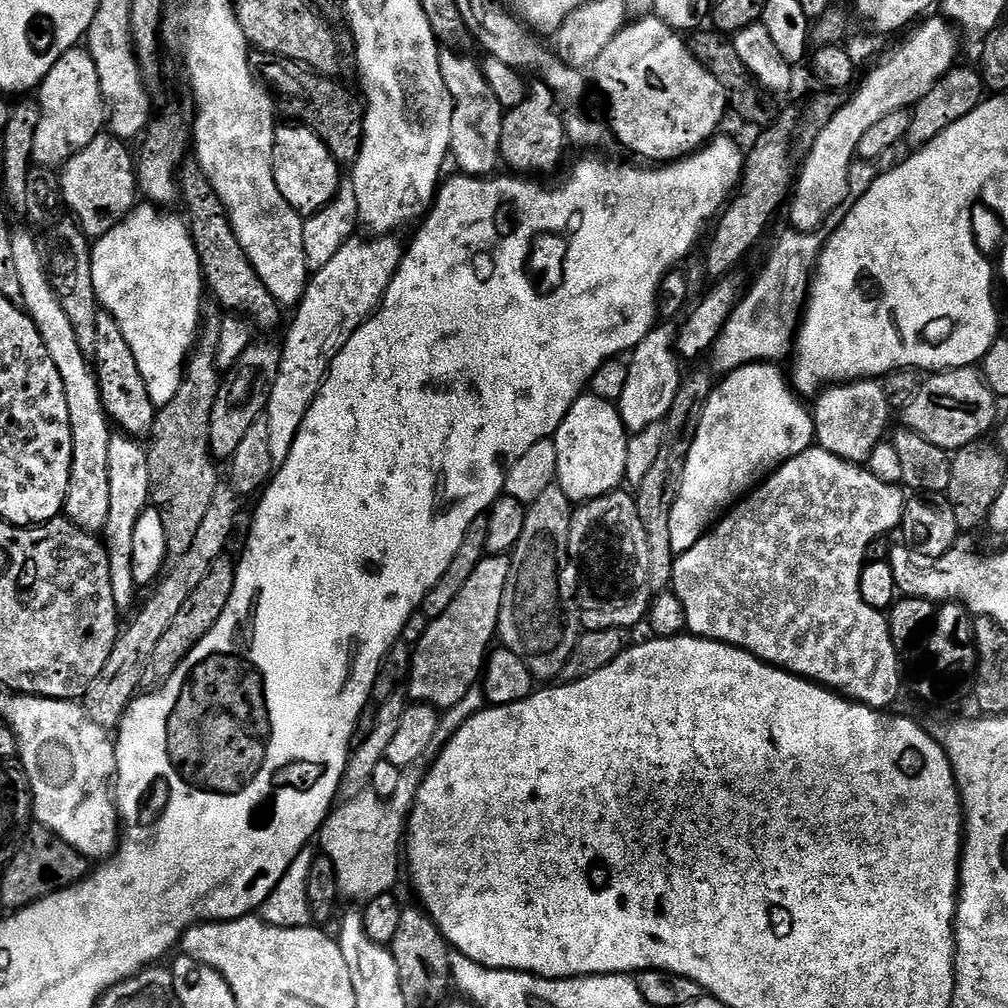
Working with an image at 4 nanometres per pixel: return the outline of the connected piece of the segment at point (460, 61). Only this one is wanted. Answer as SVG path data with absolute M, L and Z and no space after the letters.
M444 50L440 53L442 78L450 90L450 98L454 102L454 122L452 123L451 159L461 173L466 176L488 178L501 167L500 143L502 142L502 122L505 109L494 98L494 90L484 77L484 69L475 64L468 56L463 56L460 50Z

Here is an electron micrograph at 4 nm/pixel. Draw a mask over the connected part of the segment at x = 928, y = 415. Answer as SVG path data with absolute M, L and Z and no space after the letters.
M975 367L945 370L929 375L921 383L914 402L903 409L903 423L922 434L926 442L934 442L934 446L959 450L987 437L984 435L991 430L992 423L993 428L997 423L996 404L997 396L988 389L988 383Z

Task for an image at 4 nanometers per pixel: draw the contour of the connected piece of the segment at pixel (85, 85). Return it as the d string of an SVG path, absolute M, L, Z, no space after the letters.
M80 46L62 54L62 58L54 62L50 74L46 74L46 78L40 84L38 95L40 95L38 97L40 117L38 118L38 134L34 134L32 159L39 167L59 169L67 160L74 158L74 154L78 154L82 146L90 146L90 142L94 142L94 138L101 135L106 128L106 105L102 86L98 80L98 66L94 66L94 58Z

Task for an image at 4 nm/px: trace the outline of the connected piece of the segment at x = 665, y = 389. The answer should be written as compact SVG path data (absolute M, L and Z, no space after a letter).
M657 326L652 329L646 338L642 338L642 342L637 348L631 349L630 357L627 361L628 365L628 377L626 378L626 387L622 390L622 398L618 402L620 410L620 417L624 423L625 428L629 433L635 434L646 430L650 426L667 421L668 411L670 406L674 406L674 398L678 394L680 389L680 382L682 379L682 361L679 356L676 355L676 334L677 329L672 326Z

